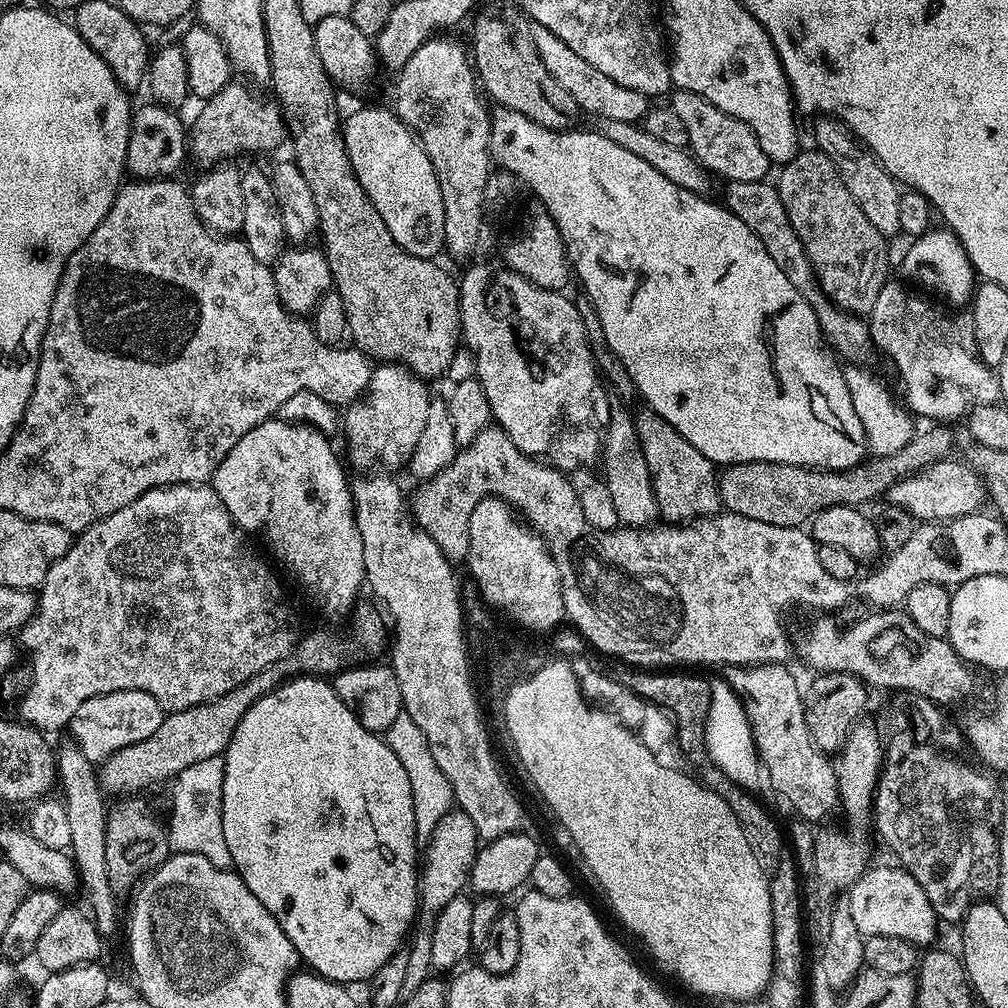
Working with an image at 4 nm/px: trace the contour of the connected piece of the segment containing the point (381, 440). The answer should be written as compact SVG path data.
M380 362L373 367L368 391L359 400L347 405L342 416L342 432L356 460L377 460L388 468L403 469L411 460L432 405L423 379L402 364Z

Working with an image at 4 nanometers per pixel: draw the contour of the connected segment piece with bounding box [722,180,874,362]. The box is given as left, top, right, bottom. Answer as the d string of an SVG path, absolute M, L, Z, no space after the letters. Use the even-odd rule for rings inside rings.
M729 180L723 185L722 203L738 218L742 218L742 222L746 222L746 226L750 226L750 230L754 230L754 234L758 234L762 246L766 246L766 254L770 254L770 258L774 258L778 270L782 270L782 274L786 274L790 286L794 286L794 290L798 290L798 294L802 294L802 298L806 298L806 302L810 302L810 306L820 323L820 330L824 333L825 341L845 361L864 362L864 359L870 354L873 355L874 352L872 335L868 332L867 323L859 315L837 308L829 300L827 294L820 289L814 270L806 258L806 250L802 246L798 234L794 234L794 226L790 226L786 206L782 206L780 189L775 183L768 183L764 180L758 182Z

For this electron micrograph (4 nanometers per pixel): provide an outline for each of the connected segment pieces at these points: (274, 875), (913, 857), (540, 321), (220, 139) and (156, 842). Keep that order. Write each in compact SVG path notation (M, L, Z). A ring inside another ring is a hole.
M296 674L285 680L280 687L274 689L270 694L258 698L258 702L254 702L254 706L250 706L250 710L246 710L242 722L238 722L238 730L234 730L234 734L230 738L228 749L222 755L224 757L222 834L226 834L226 846L230 850L232 868L242 878L242 882L246 882L246 886L250 886L250 894L254 894L254 898L258 898L258 902L262 902L262 906L266 906L266 910L270 910L270 914L274 914L278 926L282 926L286 938L290 938L290 942L294 942L296 952L299 954L301 961L311 971L315 972L318 976L324 977L326 980L331 980L345 986L352 986L355 980L371 981L373 974L378 970L378 966L384 965L386 958L390 958L390 954L397 952L405 943L406 937L414 926L418 913L418 848L416 852L418 841L416 838L416 823L414 822L414 798L410 794L410 778L406 778L406 769L402 767L402 762L395 756L394 750L390 750L387 739L381 738L377 733L362 727L358 722L358 718L354 718L352 711L338 699L335 687L327 679L307 674Z
M900 694L895 699L896 701L888 708L888 736L886 732L886 739L882 744L880 779L876 781L875 792L872 795L874 832L876 828L877 834L888 843L889 850L900 859L897 860L899 867L905 868L918 882L918 886L922 886L922 890L926 890L926 898L930 898L930 906L934 906L937 917L941 921L956 920L956 922L960 922L963 921L968 907L973 902L991 897L995 893L1000 881L1000 820L1006 815L1004 796L1000 793L999 782L996 781L999 779L991 771L982 770L981 765L971 759L969 759L970 761L963 760L962 757L955 756L952 752L943 752L942 749L928 744L931 740L936 744L952 744L956 740L955 734L944 725L944 716L940 713L943 711L938 710L937 705L933 704L931 700L911 694Z
M469 263L468 269L464 272L464 277L459 277L458 287L460 290L460 330L463 343L474 354L476 359L475 379L480 381L482 390L486 390L486 402L490 402L492 420L503 430L518 446L518 450L525 452L527 456L539 458L554 468L559 468L565 474L572 474L575 468L584 468L587 464L597 463L598 457L602 452L602 433L604 425L608 423L608 404L609 393L602 387L602 377L597 369L592 351L586 338L586 330L582 326L582 318L574 306L574 302L563 291L554 289L543 289L542 286L535 285L534 282L527 280L522 274L513 272L507 266L500 266L500 269L489 278L484 273L484 268L480 264Z
M229 82L221 92L203 101L196 121L190 124L188 152L200 160L200 168L215 168L221 162L231 161L239 152L268 152L286 140L286 121L282 109L271 95L259 96L244 84Z
M128 794L107 809L106 870L112 891L117 894L131 893L145 874L153 872L170 855L165 821L156 817L155 810L143 798L140 794Z

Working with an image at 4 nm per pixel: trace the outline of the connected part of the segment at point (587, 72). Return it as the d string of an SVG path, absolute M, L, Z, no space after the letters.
M536 26L530 32L532 44L537 48L538 56L542 60L546 70L550 72L551 77L574 98L581 113L589 112L592 116L600 116L601 121L613 120L614 122L630 122L631 124L643 121L645 114L650 107L650 98L638 90L630 90L626 86L618 86L614 78L607 74L602 74L602 70L597 70L595 66L590 66L586 58L581 58L562 42L550 30Z

